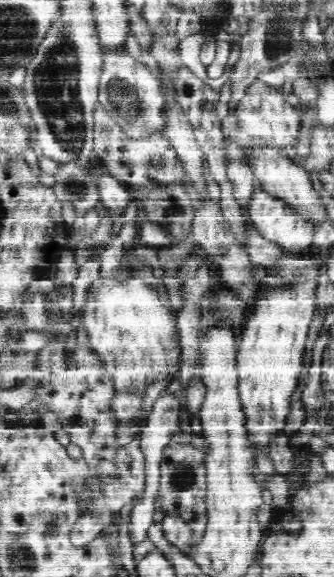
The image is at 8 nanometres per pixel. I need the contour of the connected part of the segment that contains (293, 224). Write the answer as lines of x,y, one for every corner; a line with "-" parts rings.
256,189
249,206
249,226
252,227
262,238
275,242
288,252
300,254
300,250
306,250
313,246
314,232
311,226
292,211
281,200
274,198
262,189

